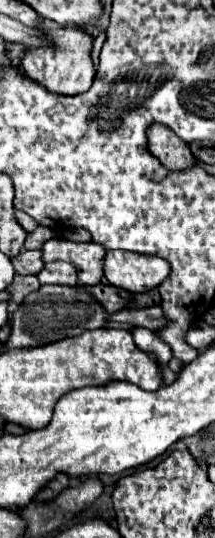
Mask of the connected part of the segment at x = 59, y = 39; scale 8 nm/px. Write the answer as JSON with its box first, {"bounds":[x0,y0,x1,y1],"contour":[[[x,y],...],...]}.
{"bounds":[21,20,95,96],"contour":[[[43,20],[41,32],[53,42],[53,46],[27,48],[25,58],[21,62],[23,74],[33,82],[41,84],[45,90],[61,96],[77,96],[89,90],[95,78],[93,60],[91,60],[93,38],[83,30],[75,30],[75,26],[63,28],[63,26],[55,26],[55,22],[49,22],[49,20]]]}

